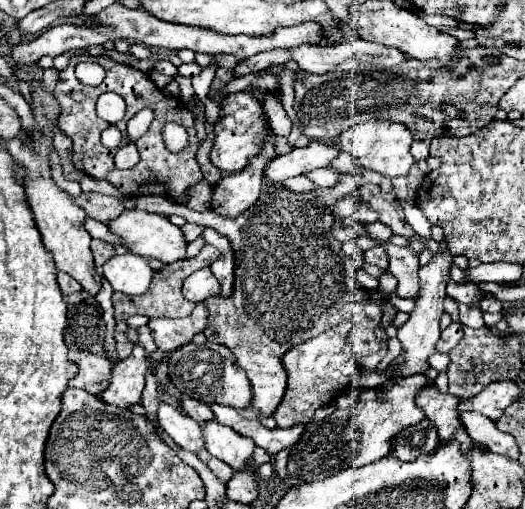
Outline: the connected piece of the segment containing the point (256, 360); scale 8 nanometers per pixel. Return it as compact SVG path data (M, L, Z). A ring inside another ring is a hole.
M364 170L362 180L358 176L346 176L342 174L340 182L332 188L318 188L312 194L294 194L288 188L282 186L270 186L268 192L262 194L260 204L254 204L246 214L230 220L224 216L218 216L216 212L194 212L188 210L184 204L172 204L164 196L140 196L136 200L136 208L144 212L154 212L162 216L178 214L186 218L186 222L194 222L200 226L210 226L218 230L220 236L226 236L234 250L234 262L236 262L236 274L234 274L234 292L230 298L210 298L204 300L208 306L208 326L204 330L204 336L208 342L224 344L232 350L236 356L236 364L246 370L248 380L252 384L252 404L250 408L258 418L274 416L276 408L280 406L286 390L286 370L282 368L282 352L288 352L292 346L306 342L308 338L314 338L320 334L320 330L328 330L336 326L340 320L350 320L352 332L350 332L350 346L356 354L366 356L378 352L378 340L374 336L374 330L380 322L380 308L374 304L364 304L366 292L358 286L358 282L352 278L352 274L346 270L346 256L340 252L340 242L330 238L330 230L334 224L334 216L330 212L332 204L346 194L354 192L360 184L382 184L386 176L378 172Z

